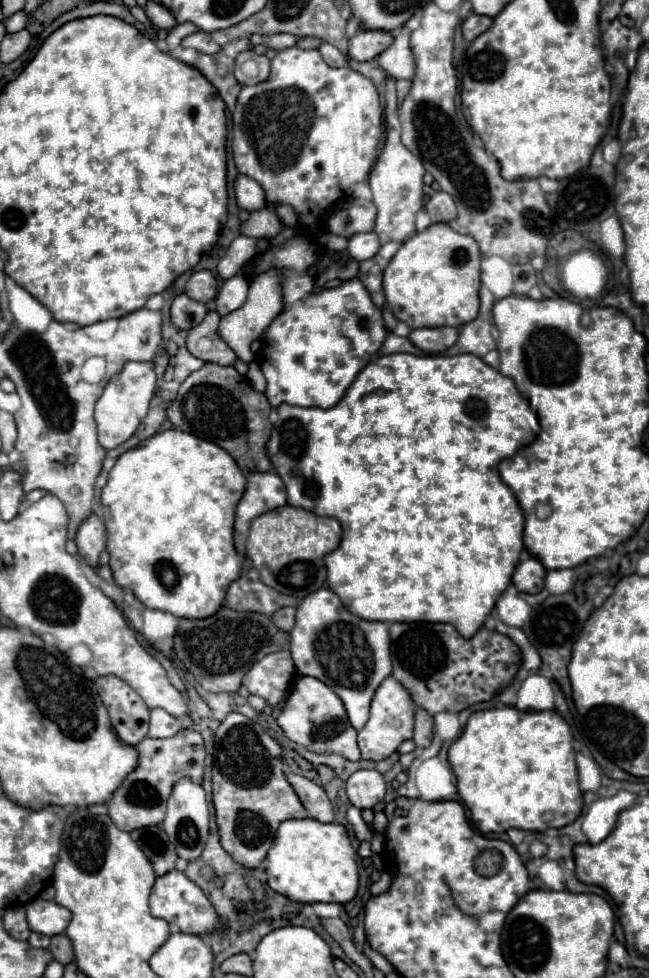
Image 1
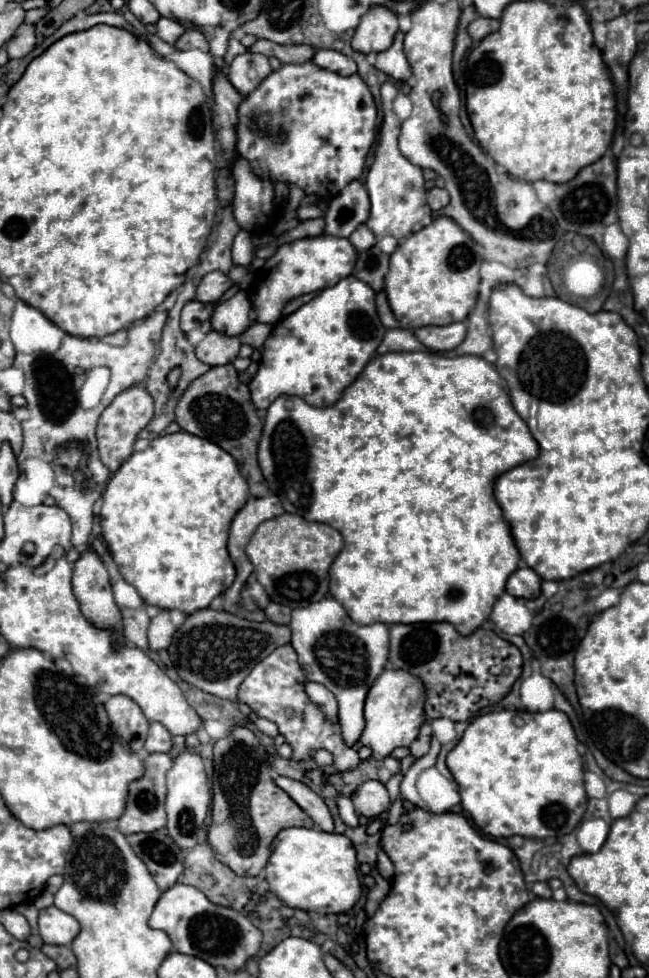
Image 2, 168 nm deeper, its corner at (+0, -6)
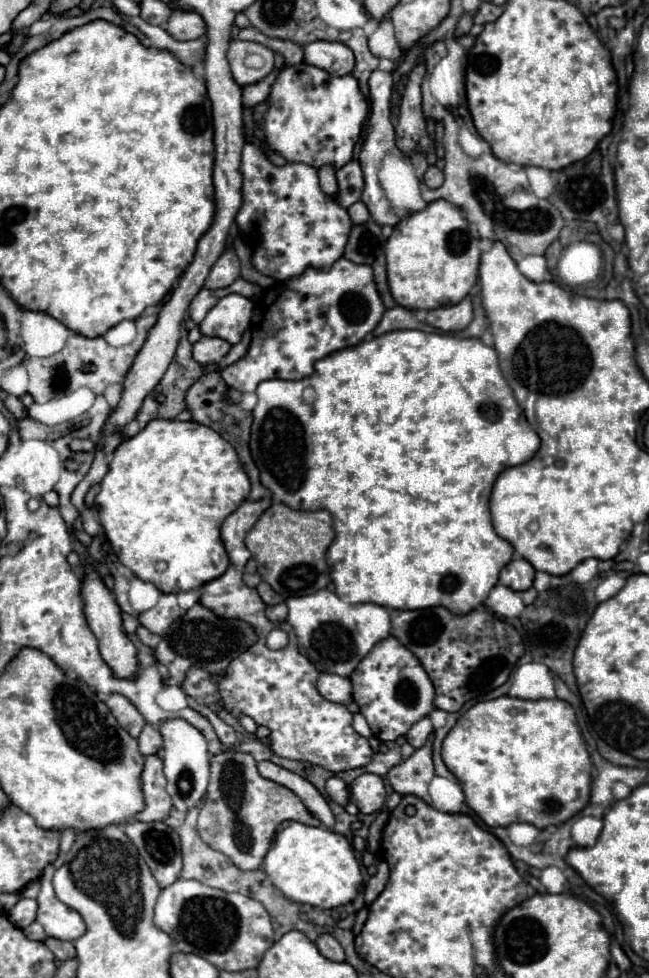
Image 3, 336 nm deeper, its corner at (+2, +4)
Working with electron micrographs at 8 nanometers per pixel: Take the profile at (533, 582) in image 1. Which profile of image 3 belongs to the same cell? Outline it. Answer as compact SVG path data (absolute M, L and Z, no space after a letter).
M513 560L499 574L499 584L505 584L513 590L529 590L533 586L533 580L535 568L527 560Z

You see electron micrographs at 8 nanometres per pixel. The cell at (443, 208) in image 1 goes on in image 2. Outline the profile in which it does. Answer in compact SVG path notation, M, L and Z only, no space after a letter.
M431 188L429 192L427 192L427 204L429 204L429 208L431 210L441 210L441 208L445 208L447 204L449 204L449 194L447 194L447 190L445 188Z

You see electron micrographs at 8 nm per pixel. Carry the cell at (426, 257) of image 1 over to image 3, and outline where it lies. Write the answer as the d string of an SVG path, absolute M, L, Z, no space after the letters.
M435 200L421 212L403 218L387 240L387 278L395 302L409 310L433 310L461 302L477 282L479 238L469 230L461 210L447 200Z

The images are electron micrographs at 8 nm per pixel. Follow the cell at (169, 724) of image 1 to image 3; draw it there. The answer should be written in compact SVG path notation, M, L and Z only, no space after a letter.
M147 724L143 730L141 730L141 736L137 738L139 742L139 752L143 756L149 756L149 754L157 754L161 750L161 732L157 732L155 726Z

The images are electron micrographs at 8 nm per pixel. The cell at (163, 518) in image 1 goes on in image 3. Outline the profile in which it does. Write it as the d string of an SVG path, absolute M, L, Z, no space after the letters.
M151 420L137 436L123 440L115 448L109 472L95 496L95 506L107 540L121 564L161 592L177 594L199 590L209 580L225 574L229 556L221 542L221 524L249 496L249 490L251 484L235 448L215 430L193 420Z

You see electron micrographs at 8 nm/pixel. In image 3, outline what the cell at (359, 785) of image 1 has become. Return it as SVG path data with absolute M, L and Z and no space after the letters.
M361 774L351 784L351 800L361 814L373 814L383 808L387 798L383 778L377 774Z

